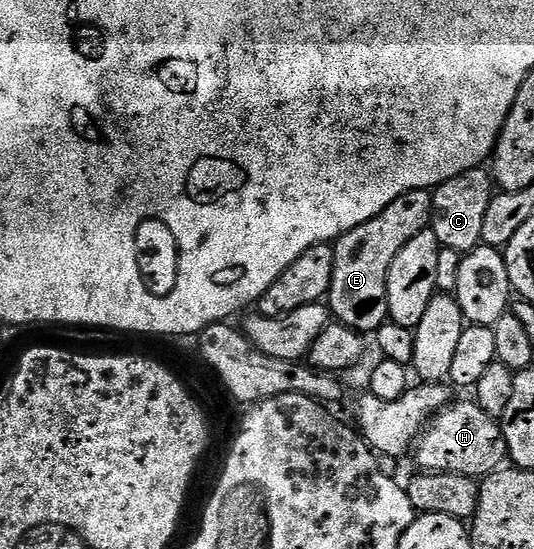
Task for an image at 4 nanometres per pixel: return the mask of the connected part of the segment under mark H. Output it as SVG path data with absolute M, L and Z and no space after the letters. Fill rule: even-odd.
M452 402L431 417L414 445L414 456L420 464L418 467L424 472L448 472L476 478L486 478L500 471L508 459L507 443L500 421L485 414L485 410L481 410L481 406L474 402Z

